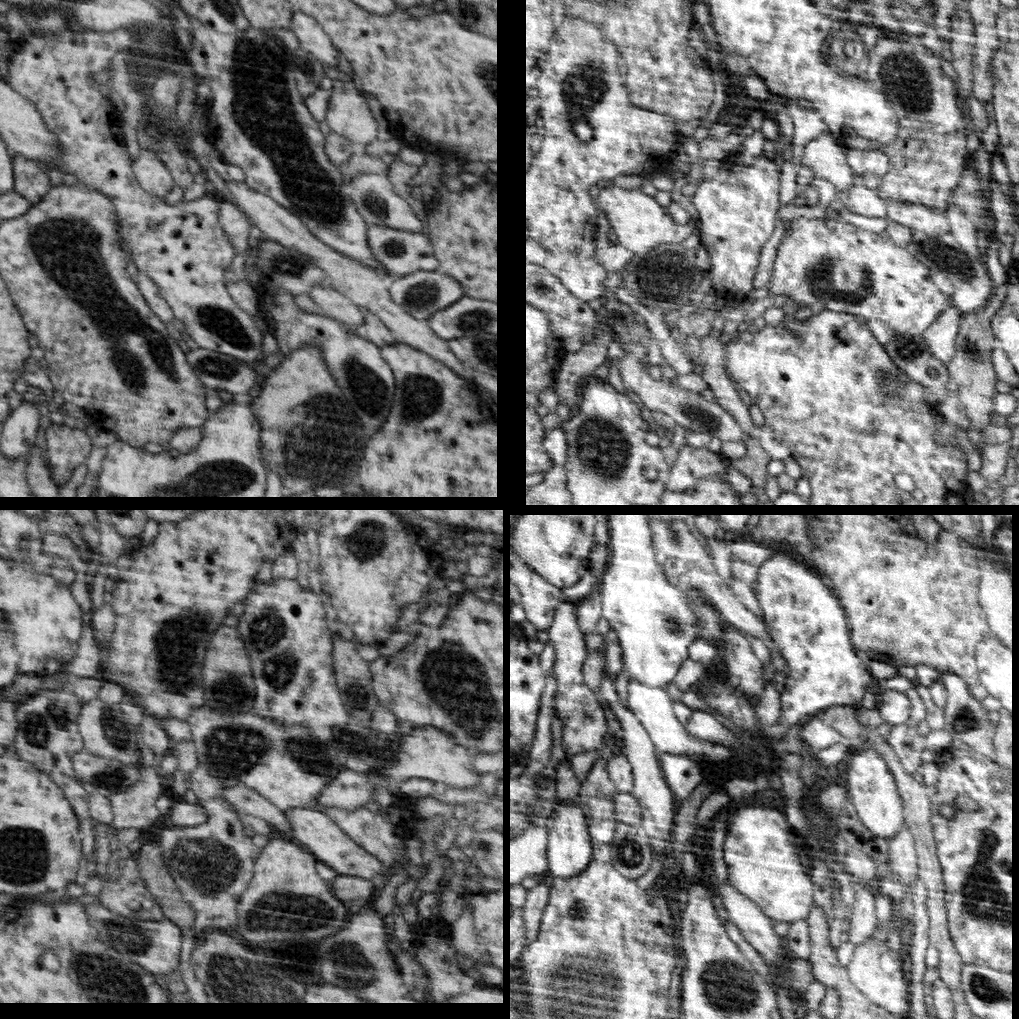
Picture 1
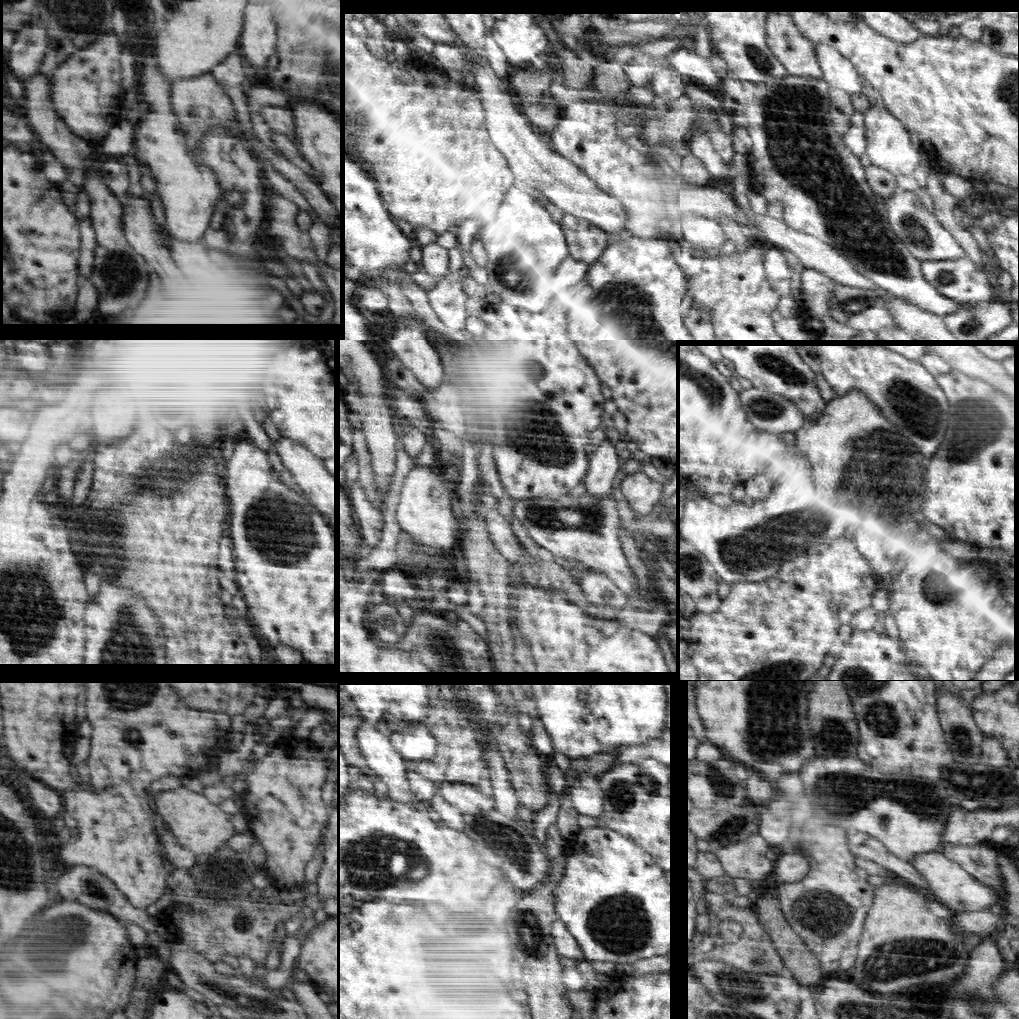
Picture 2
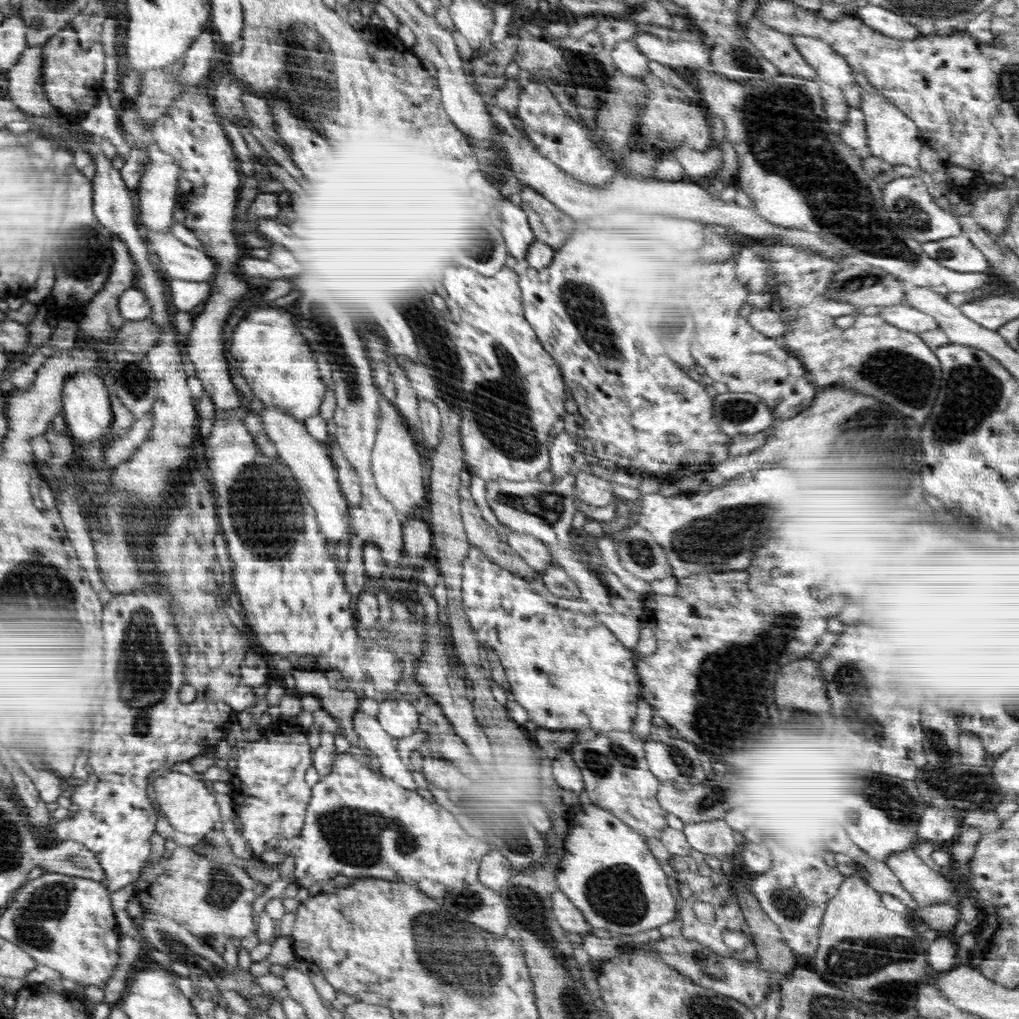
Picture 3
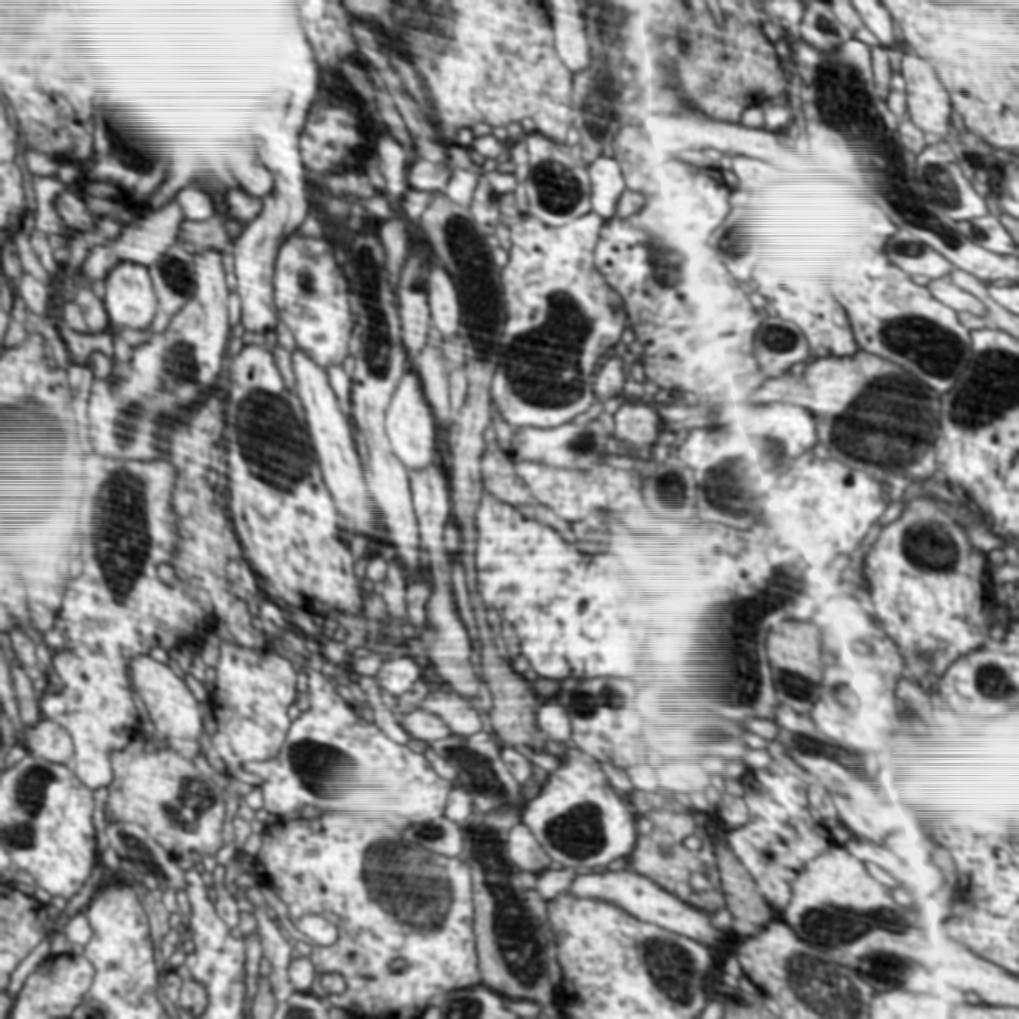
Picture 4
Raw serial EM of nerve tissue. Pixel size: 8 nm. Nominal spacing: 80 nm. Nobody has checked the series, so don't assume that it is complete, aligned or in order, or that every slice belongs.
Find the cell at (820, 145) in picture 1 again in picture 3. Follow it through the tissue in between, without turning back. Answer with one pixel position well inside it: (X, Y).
(370, 734)

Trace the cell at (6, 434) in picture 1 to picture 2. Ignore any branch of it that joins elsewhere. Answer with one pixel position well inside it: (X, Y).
(606, 460)

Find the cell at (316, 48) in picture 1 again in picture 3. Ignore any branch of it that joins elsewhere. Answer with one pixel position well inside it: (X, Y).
(834, 71)

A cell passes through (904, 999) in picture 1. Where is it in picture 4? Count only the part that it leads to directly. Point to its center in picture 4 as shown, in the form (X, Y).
(410, 428)

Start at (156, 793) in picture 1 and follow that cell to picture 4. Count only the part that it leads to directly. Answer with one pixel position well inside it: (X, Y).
(681, 776)

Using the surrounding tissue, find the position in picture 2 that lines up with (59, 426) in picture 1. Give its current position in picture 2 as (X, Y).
(634, 477)

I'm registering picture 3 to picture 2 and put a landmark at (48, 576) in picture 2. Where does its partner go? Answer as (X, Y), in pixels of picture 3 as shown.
(64, 597)

